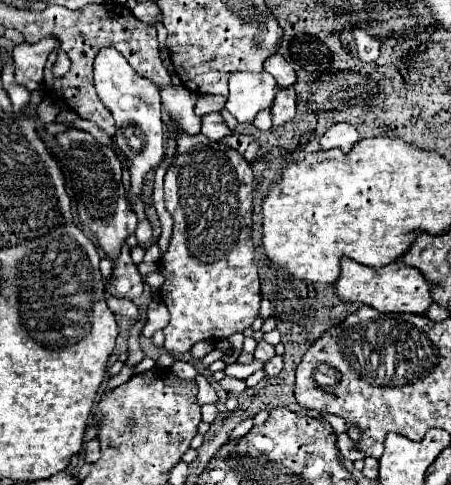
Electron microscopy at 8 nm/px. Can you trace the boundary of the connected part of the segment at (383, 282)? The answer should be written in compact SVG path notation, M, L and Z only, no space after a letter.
M343 257L341 259L341 277L335 283L337 295L343 295L343 299L351 303L363 303L371 305L373 309L381 313L415 313L425 315L429 305L435 303L431 297L431 289L435 287L431 281L423 277L423 273L415 267L409 267L401 261L395 261L385 267L367 267L353 259Z

